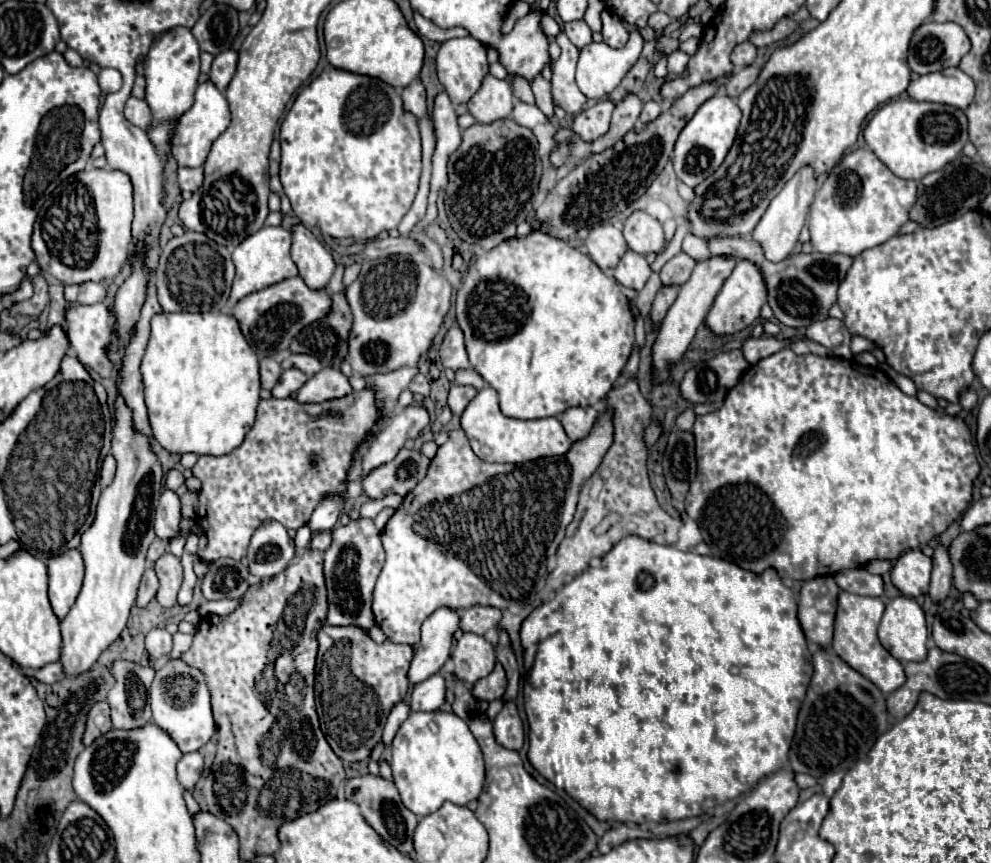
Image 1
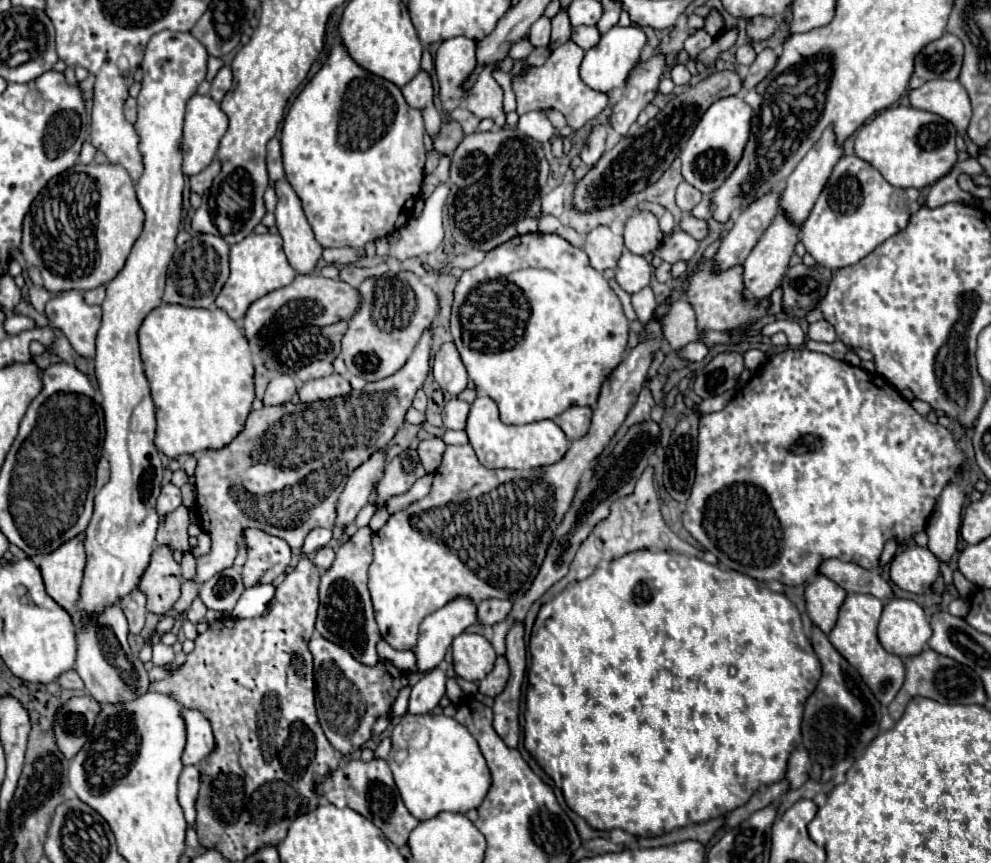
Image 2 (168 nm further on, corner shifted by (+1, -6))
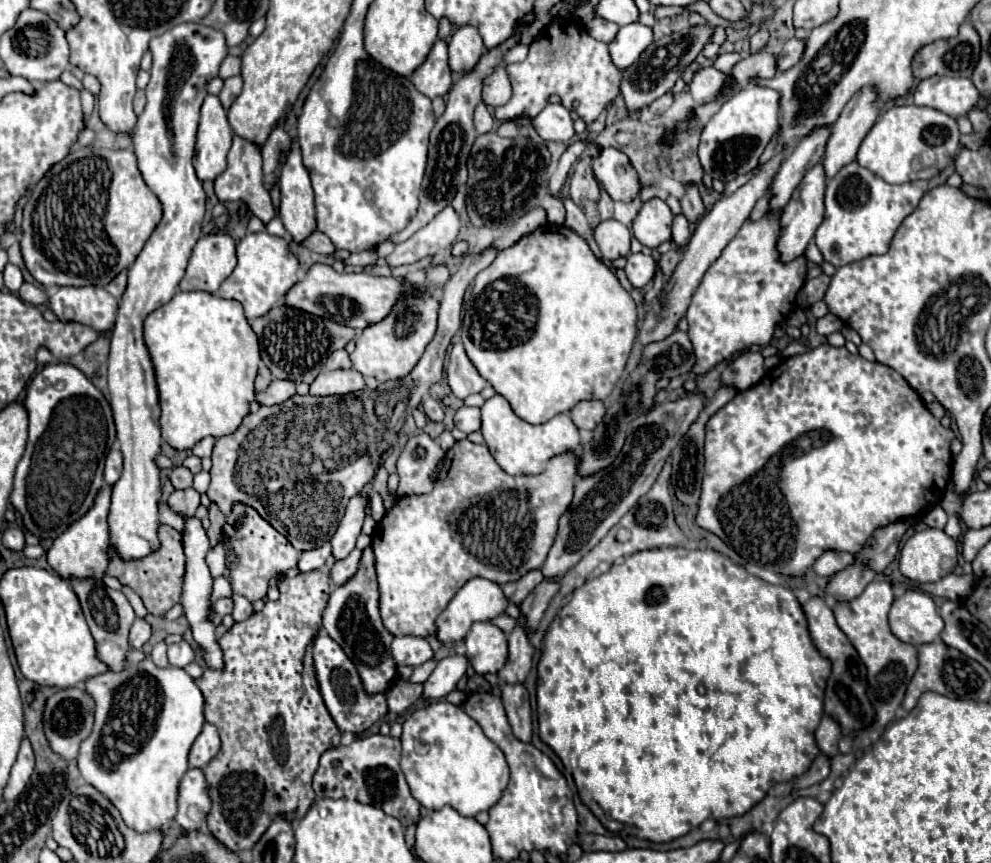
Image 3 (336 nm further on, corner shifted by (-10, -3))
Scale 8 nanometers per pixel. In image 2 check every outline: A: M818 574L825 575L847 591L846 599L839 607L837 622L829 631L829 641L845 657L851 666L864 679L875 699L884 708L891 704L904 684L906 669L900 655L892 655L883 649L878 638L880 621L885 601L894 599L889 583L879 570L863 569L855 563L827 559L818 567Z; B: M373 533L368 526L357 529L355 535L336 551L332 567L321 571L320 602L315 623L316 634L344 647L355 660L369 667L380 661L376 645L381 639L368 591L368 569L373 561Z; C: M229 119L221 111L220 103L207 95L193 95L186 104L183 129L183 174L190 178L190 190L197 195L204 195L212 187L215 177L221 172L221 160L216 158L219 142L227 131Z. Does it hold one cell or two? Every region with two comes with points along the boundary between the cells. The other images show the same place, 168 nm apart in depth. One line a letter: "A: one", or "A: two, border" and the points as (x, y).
A: two, border (847, 594), (850, 592), (868, 592), (884, 601)
B: one
C: two, border (215, 157), (203, 170), (189, 177)

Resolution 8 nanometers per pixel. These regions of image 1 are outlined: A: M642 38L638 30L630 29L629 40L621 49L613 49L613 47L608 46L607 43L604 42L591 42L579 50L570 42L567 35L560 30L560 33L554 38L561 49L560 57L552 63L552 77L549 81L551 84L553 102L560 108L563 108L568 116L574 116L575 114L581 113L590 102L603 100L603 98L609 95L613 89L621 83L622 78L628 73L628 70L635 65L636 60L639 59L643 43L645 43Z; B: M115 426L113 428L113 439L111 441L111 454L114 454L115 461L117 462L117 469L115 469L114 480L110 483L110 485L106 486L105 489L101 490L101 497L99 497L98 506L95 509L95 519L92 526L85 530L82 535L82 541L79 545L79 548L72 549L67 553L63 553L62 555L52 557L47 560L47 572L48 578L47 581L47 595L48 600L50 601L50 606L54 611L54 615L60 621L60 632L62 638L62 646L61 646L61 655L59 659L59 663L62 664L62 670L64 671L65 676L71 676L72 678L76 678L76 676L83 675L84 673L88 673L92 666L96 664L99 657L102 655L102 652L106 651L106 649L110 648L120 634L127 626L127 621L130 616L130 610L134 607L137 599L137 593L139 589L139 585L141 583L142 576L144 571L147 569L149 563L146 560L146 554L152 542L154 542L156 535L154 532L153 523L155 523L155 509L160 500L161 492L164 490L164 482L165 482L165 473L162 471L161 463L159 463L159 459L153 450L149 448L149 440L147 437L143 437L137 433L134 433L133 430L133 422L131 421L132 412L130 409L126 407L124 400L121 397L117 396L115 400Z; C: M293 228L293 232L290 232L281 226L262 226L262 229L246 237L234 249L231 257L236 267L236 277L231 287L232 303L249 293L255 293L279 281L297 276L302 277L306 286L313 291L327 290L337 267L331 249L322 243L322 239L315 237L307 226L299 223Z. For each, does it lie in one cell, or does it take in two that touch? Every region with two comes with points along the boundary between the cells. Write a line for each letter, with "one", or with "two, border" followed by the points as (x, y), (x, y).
A: two, border (579, 50), (574, 80), (577, 88), (590, 101)
B: two, border (79, 548), (78, 550), (84, 565), (84, 576), (79, 593), (61, 622)
C: two, border (293, 232), (290, 256), (299, 275)

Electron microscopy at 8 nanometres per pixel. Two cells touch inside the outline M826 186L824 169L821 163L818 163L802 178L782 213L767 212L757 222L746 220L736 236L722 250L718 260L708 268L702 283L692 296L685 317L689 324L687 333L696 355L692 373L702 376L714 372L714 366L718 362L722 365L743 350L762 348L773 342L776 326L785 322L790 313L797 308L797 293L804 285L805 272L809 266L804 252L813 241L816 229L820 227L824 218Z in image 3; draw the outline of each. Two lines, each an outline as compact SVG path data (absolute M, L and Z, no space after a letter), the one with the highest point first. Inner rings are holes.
M818 163L802 178L798 187L796 187L796 191L792 194L792 198L783 208L776 242L776 250L781 264L788 264L800 258L800 256L804 255L808 244L813 241L816 229L822 224L825 214L824 196L826 186L827 180L825 179L824 169L821 167L821 163Z
M765 213L757 222L744 222L740 231L708 268L686 312L688 336L696 355L692 373L702 376L716 370L714 366L751 348L773 342L774 329L785 322L797 308L797 293L805 282L809 266L805 255L781 264L776 250L781 213Z

